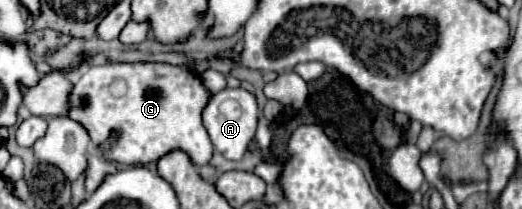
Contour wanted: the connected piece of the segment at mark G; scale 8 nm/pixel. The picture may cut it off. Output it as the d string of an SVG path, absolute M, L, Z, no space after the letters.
M106 63L94 65L86 69L80 79L74 83L70 91L70 103L78 103L78 99L86 99L86 107L70 107L70 119L82 123L86 127L90 141L94 147L100 147L110 139L114 131L118 131L118 139L110 145L110 151L104 153L104 159L124 163L124 165L146 165L150 161L158 161L172 149L182 149L190 155L196 167L202 167L212 157L212 143L202 125L202 109L208 103L210 93L202 85L200 77L184 71L182 67L168 63Z

